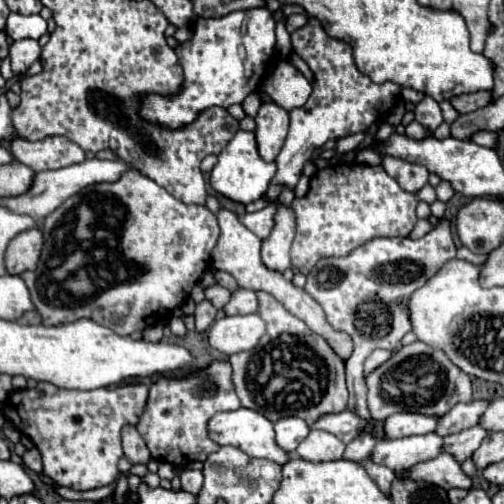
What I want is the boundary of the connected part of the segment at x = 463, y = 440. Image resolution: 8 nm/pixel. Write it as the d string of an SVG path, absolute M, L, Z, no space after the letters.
M474 425L470 429L452 433L446 437L446 451L450 451L450 455L454 455L462 463L480 447L480 443L486 435L488 435L488 431L482 425Z

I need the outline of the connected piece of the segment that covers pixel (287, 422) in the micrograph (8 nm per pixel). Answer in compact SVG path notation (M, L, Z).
M298 417L280 419L274 423L274 429L276 429L276 443L288 453L294 453L298 443L302 439L306 439L306 435L310 433L306 421L298 419Z

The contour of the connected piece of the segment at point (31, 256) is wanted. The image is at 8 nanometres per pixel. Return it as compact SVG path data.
M30 229L16 235L6 249L6 269L10 275L34 271L42 251L42 231Z

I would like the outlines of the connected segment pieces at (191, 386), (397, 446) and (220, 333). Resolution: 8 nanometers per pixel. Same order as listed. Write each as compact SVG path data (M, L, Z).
M212 361L208 367L196 369L182 379L160 377L156 383L152 383L146 409L140 415L136 429L146 441L152 459L178 467L194 461L204 461L210 453L218 451L220 445L210 439L208 421L220 411L236 409L240 409L240 401L232 383L230 361Z
M426 433L402 439L384 439L376 443L372 455L392 471L406 471L418 463L430 461L444 451L444 439L438 433Z
M258 315L222 317L210 327L210 345L224 355L250 351L264 335L266 325Z

